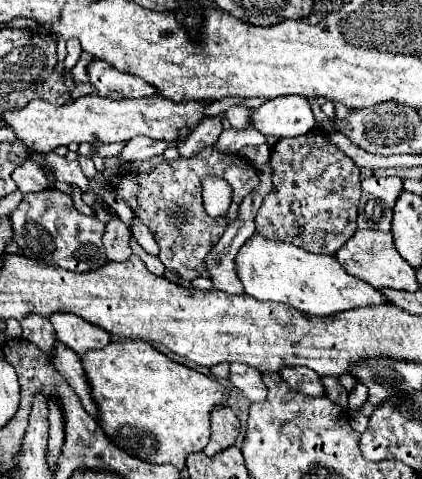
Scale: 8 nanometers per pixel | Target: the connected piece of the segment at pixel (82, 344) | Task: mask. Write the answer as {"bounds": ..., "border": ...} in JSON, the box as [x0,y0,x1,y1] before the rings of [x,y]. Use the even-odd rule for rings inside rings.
{"bounds":[50,314,110,358],"border":[[[56,314],[50,316],[50,322],[56,330],[58,340],[74,350],[80,358],[88,350],[100,350],[110,344],[110,334],[104,332],[102,328],[96,328],[88,324],[86,320],[80,320],[78,316],[68,316],[68,314]]]}

